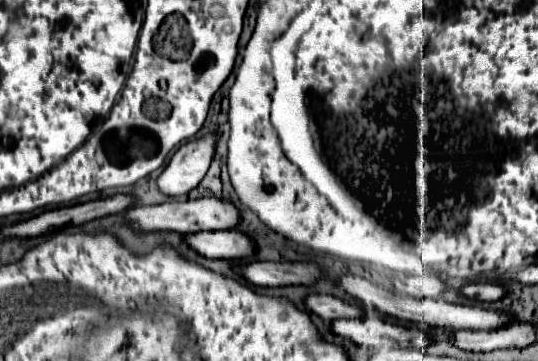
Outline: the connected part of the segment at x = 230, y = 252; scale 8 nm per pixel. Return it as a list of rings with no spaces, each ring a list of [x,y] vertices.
[[[214,230],[214,232],[196,232],[186,234],[184,242],[204,258],[224,258],[238,260],[254,252],[252,240],[236,230]]]

